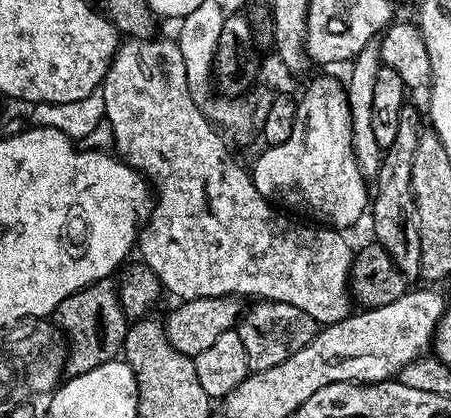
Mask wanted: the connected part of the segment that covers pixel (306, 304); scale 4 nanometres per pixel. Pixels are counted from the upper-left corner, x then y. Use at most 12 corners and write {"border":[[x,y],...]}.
{"border":[[177,40],[100,92],[156,194],[141,260],[179,302],[350,316],[355,250],[256,191]]}

